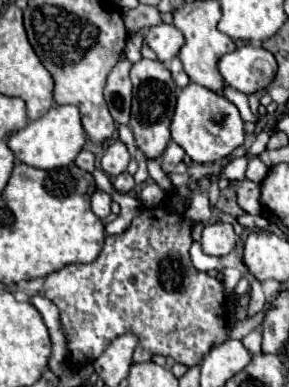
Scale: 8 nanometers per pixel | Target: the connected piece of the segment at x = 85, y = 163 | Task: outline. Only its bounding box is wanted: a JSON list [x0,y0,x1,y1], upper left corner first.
[74,151,94,173]

